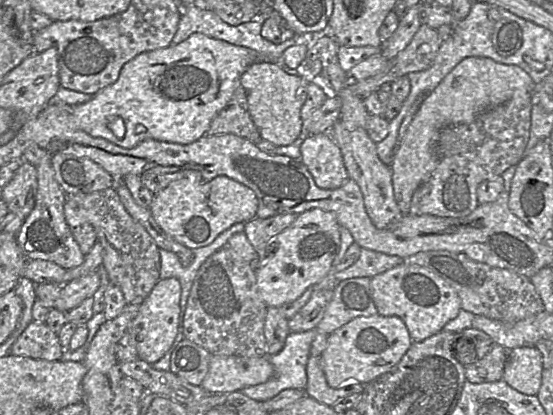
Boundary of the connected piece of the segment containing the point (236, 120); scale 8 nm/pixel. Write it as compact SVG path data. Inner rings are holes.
M240 85L226 105L216 114L207 130L207 135L232 134L257 145L260 132L254 124L247 103L245 89Z

